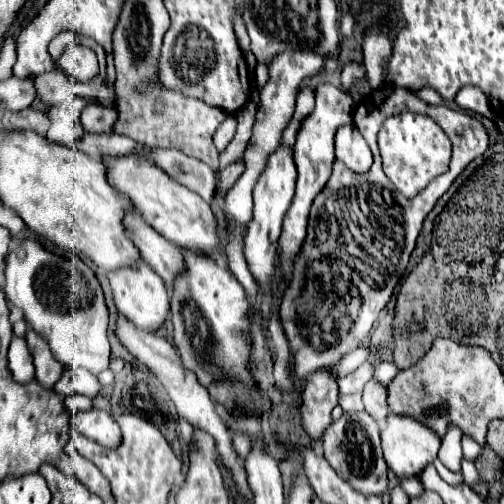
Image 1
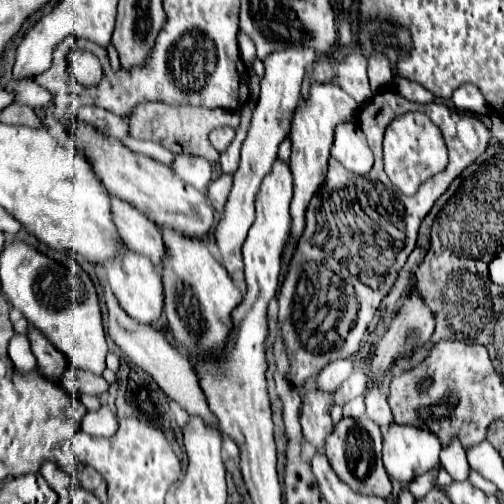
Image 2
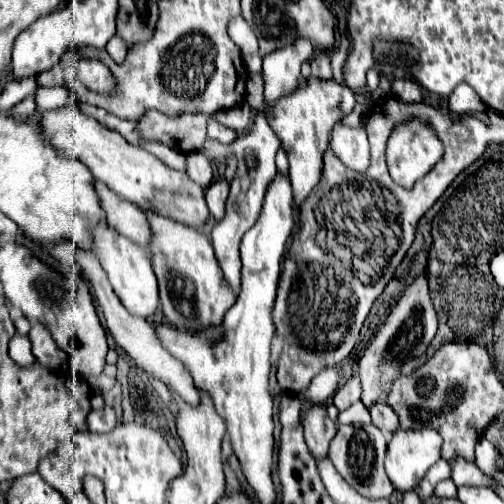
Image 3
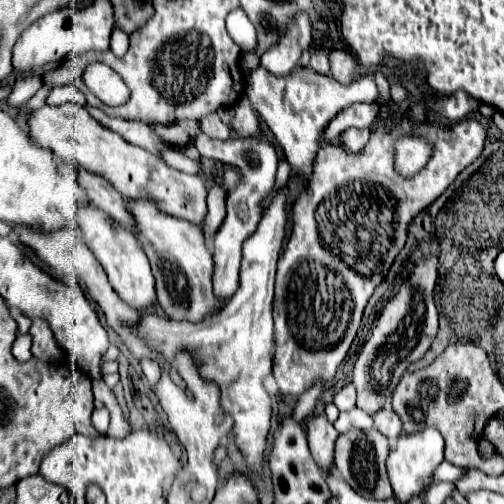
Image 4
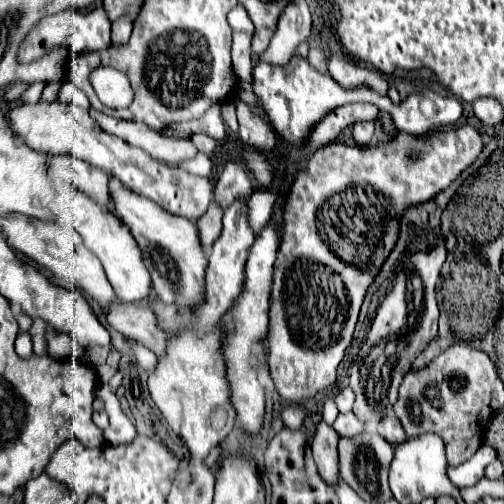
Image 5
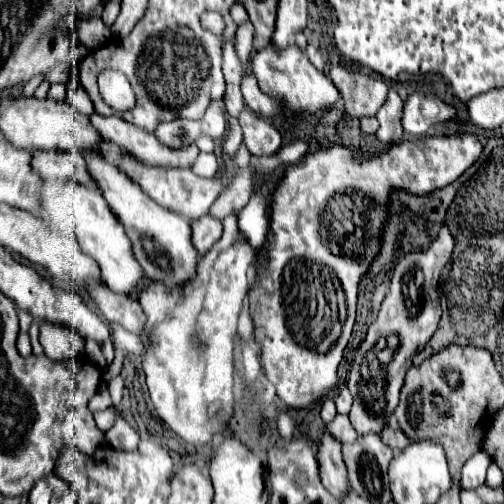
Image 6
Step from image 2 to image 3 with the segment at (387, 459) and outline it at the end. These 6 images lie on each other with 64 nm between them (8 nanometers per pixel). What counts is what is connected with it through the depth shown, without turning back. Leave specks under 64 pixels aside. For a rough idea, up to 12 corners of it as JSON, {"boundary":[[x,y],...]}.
{"boundary":[[396,430],[386,474],[410,492],[442,454],[442,436]]}

